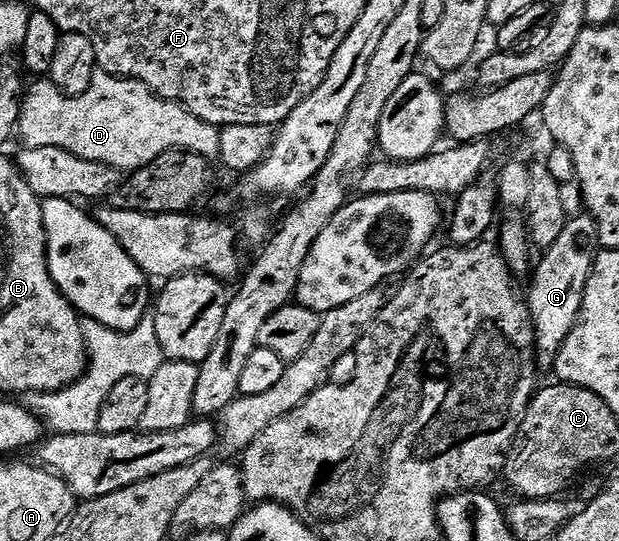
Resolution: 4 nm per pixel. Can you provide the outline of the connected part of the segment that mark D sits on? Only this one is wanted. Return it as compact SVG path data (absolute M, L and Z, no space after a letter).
M95 69L92 84L83 94L67 96L49 80L34 80L22 95L17 133L23 147L64 148L72 156L108 164L119 172L147 166L169 150L196 152L208 160L218 157L219 127L200 120L177 102L167 102L142 82L118 78Z

